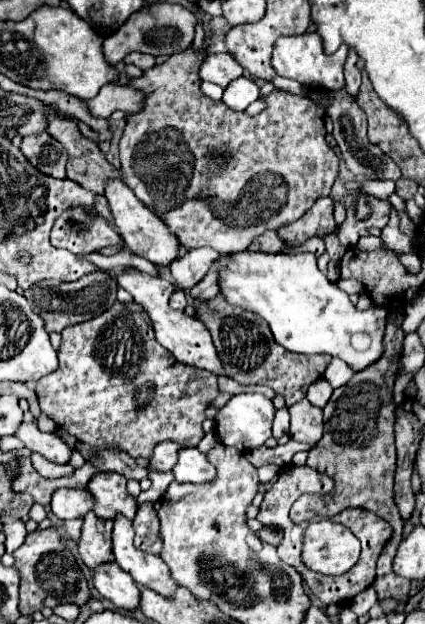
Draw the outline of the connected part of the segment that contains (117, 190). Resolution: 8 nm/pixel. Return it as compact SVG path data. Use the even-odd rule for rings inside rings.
M106 179L104 197L108 199L108 207L118 233L122 235L122 239L126 241L128 249L134 255L144 257L154 265L170 265L176 259L178 239L168 231L168 227L160 221L160 217L156 217L156 213L148 211L148 207L144 207L144 203L136 199L136 195L128 185L124 185L120 179Z

